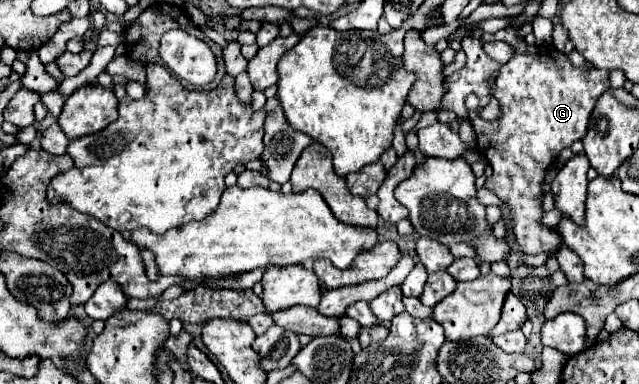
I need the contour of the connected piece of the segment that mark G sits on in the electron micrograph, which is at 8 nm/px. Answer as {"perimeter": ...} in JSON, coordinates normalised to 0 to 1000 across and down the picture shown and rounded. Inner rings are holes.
{"perimeter":[[[792,73],[786,83],[776,83],[776,89],[770,89],[770,104],[761,104],[761,109],[773,109],[773,104],[795,109],[804,125],[804,146],[792,167],[784,169],[770,156],[757,135],[754,104],[743,104],[736,94],[723,102],[721,120],[729,141],[729,167],[723,180],[698,203],[696,224],[701,229],[701,240],[698,240],[695,260],[692,260],[692,281],[707,286],[710,297],[717,297],[723,307],[732,307],[739,318],[742,344],[745,344],[748,396],[767,417],[767,432],[773,443],[773,453],[767,464],[761,464],[757,484],[764,495],[770,495],[789,526],[789,536],[798,547],[798,563],[801,563],[801,578],[804,578],[804,620],[808,620],[811,641],[823,661],[867,656],[867,651],[876,646],[879,625],[867,599],[851,594],[845,583],[845,568],[848,568],[848,479],[851,479],[854,438],[876,406],[876,396],[883,385],[892,385],[895,370],[911,365],[917,354],[920,313],[923,313],[926,281],[933,276],[933,260],[955,229],[955,188],[951,182],[936,182],[936,177],[923,177],[923,182],[901,177],[901,172],[895,172],[889,146],[873,135],[864,115],[845,120],[845,125],[829,120],[820,104],[811,99],[811,78],[804,78],[804,73]],[[773,182],[779,182],[779,208],[776,208],[776,234],[767,240],[764,219],[761,219],[761,203]],[[732,245],[745,245],[751,255],[751,276],[742,292],[736,292],[726,276],[726,260],[729,260]],[[770,250],[776,250],[776,260],[782,266],[782,307],[767,323],[767,318],[751,307],[751,286],[767,266]]]}

